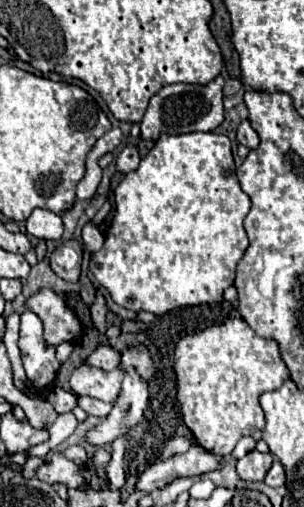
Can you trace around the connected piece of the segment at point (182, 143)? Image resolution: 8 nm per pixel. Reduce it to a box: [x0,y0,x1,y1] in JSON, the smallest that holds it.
[89,132,251,316]

